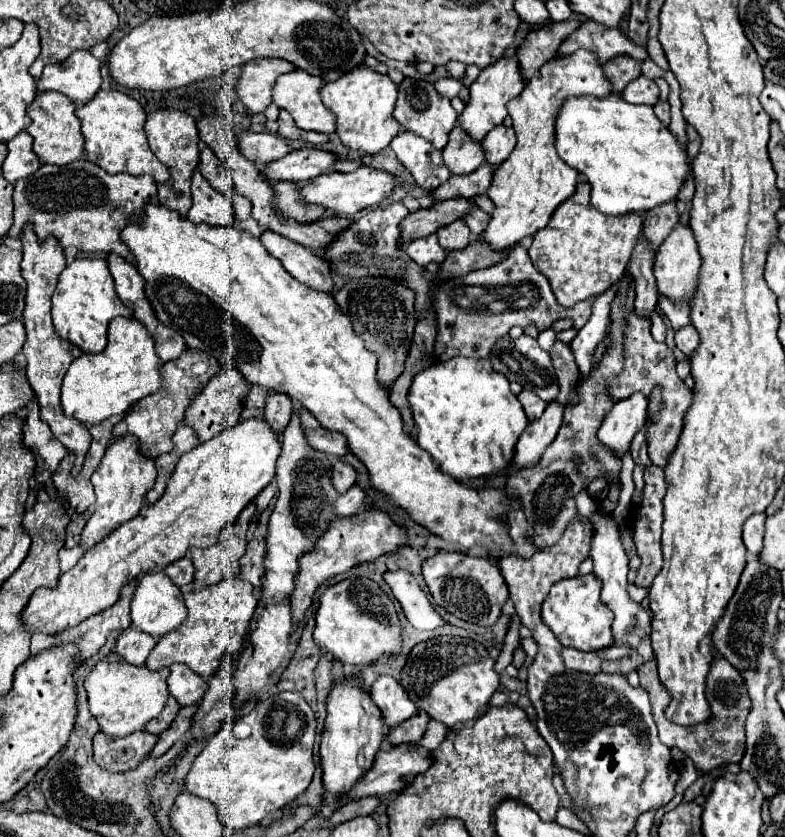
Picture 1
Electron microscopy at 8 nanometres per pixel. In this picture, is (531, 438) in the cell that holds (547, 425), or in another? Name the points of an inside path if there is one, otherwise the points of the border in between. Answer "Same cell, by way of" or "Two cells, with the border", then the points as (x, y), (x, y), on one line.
Same cell, by way of (547, 434)

